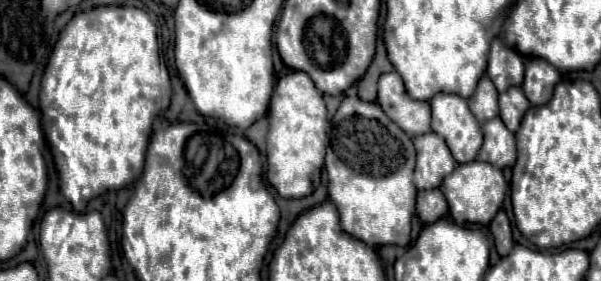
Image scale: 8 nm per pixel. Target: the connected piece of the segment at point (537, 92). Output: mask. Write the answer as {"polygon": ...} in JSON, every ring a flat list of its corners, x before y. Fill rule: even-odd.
{"polygon":[[530,58,526,62,522,90,530,104,540,106,552,98,554,86,560,82,560,72,554,70,544,58]]}

